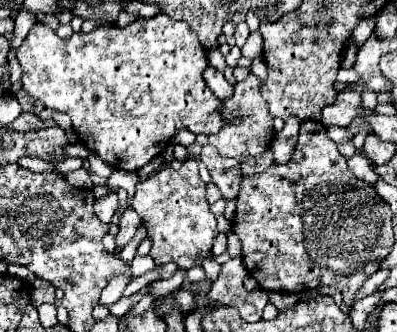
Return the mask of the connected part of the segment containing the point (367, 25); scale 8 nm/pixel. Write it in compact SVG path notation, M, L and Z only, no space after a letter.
M371 18L368 20L362 20L358 26L356 26L356 30L352 32L352 36L356 38L356 42L362 46L366 40L370 37L371 33L375 28L375 18Z

